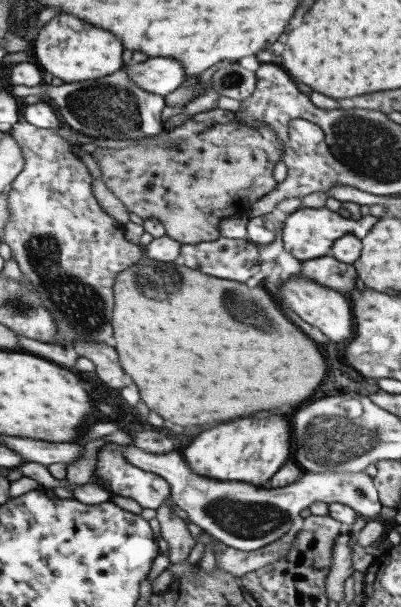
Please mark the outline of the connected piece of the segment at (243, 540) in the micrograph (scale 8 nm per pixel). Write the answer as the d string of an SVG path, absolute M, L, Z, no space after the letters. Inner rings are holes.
M123 445L122 455L127 459L129 464L135 465L141 470L158 474L165 479L168 484L170 492L170 499L187 514L189 523L198 526L201 531L212 536L215 541L227 547L239 551L255 551L275 540L279 539L281 535L287 534L293 528L293 520L297 519L299 512L303 508L307 508L308 504L312 502L338 502L339 504L346 504L352 508L359 516L367 520L376 520L382 522L380 517L381 503L378 501L378 494L374 487L372 478L367 474L361 472L319 472L311 474L303 474L302 477L293 482L293 486L282 486L279 488L266 486L251 486L251 484L239 484L239 482L218 481L210 478L196 475L181 458L177 452L173 450L167 454L151 454L139 450L135 445Z

